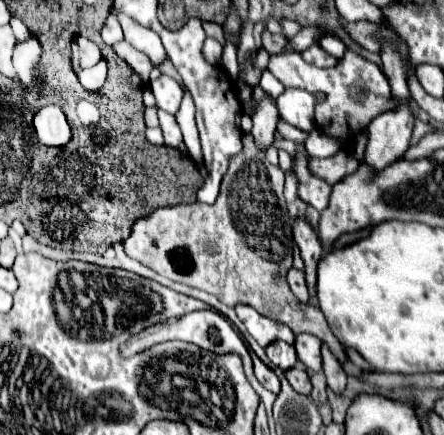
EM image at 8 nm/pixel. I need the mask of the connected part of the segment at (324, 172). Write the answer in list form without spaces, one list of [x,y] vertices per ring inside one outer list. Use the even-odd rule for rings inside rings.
[[[339,151],[337,155],[327,159],[309,157],[309,171],[313,171],[313,175],[321,175],[321,179],[325,179],[325,183],[329,185],[351,175],[353,171],[357,171],[357,167],[359,167],[359,161],[347,151]]]

